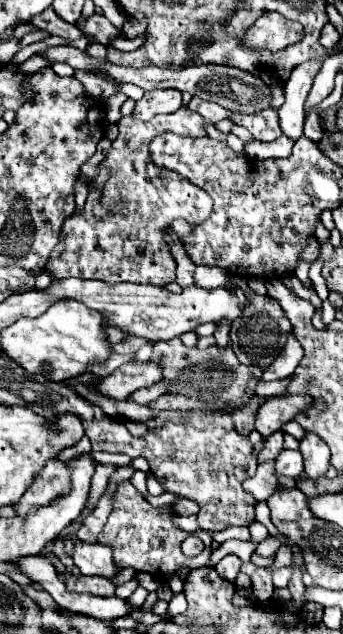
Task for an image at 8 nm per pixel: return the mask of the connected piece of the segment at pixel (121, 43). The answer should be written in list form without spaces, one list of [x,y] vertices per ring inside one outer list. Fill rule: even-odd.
[[[143,32],[133,40],[128,40],[122,37],[115,38],[114,40],[112,40],[112,42],[110,42],[109,45],[121,51],[130,52],[140,47],[145,42],[146,38],[147,38],[147,33]]]

